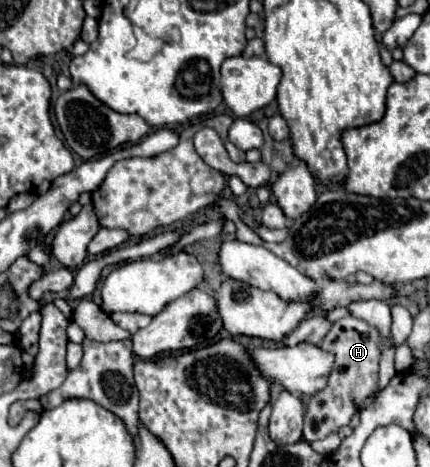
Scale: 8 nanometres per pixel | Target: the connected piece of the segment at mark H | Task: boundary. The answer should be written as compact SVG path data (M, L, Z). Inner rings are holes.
M347 315L337 323L333 323L331 331L321 341L321 347L335 355L335 367L331 369L327 387L315 393L309 401L303 427L303 439L309 443L315 439L323 439L329 433L337 431L339 427L347 425L353 413L359 409L357 403L363 403L363 399L375 393L377 389L381 351L379 351L379 333L375 327L367 325L363 319Z

